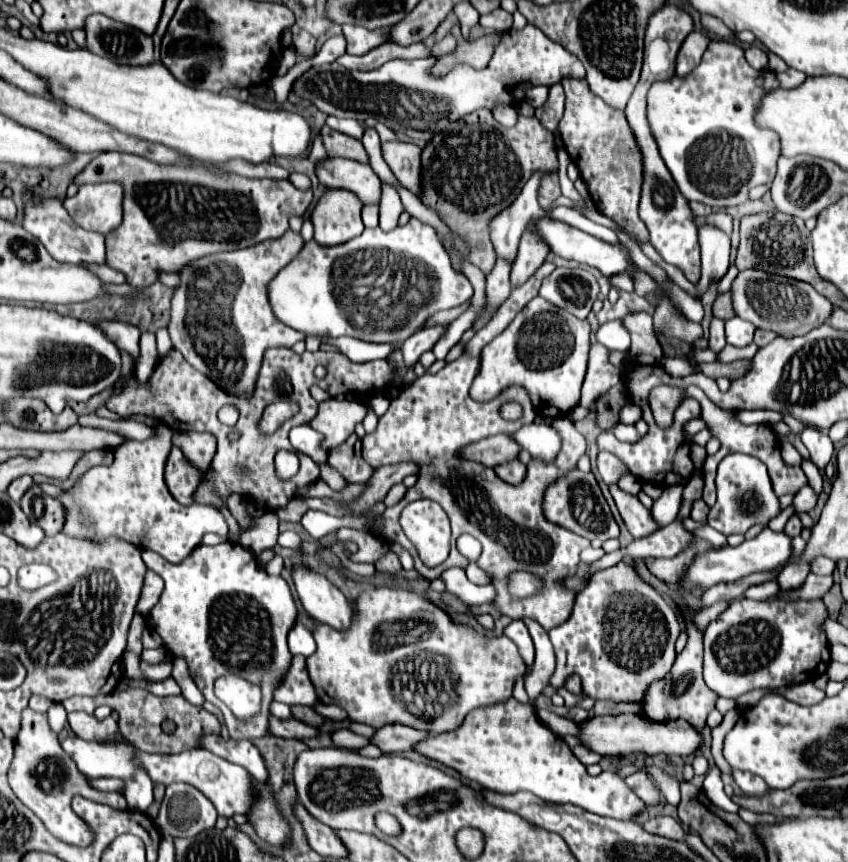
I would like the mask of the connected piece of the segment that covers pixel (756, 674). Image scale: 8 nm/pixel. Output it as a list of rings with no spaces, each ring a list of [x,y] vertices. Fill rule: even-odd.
[[[735,599],[719,619],[711,621],[705,629],[705,667],[703,677],[705,683],[721,697],[741,697],[753,689],[775,689],[785,687],[789,683],[813,681],[823,675],[831,663],[829,641],[823,631],[823,623],[829,617],[827,605],[821,599],[773,599],[773,601],[751,601],[751,599]]]

